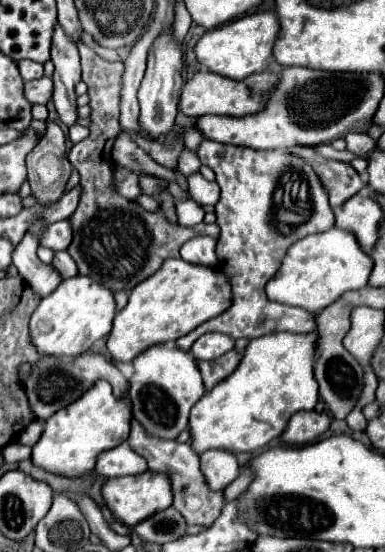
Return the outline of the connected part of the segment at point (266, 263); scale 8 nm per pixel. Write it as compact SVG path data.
M203 139L197 157L203 165L213 169L221 187L221 199L215 205L217 225L221 229L215 253L219 259L217 269L231 281L229 285L233 299L227 311L199 325L185 337L179 337L177 347L189 351L193 341L207 331L227 333L233 339L255 339L275 331L313 333L315 315L299 307L269 301L265 297L265 283L277 273L281 257L285 257L289 245L311 233L327 231L331 225L335 225L333 209L321 179L305 159L289 153L287 149L255 151Z

